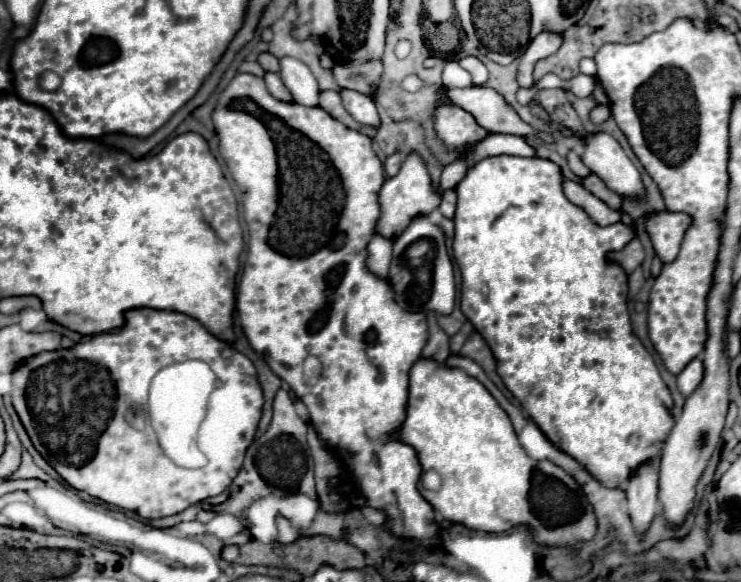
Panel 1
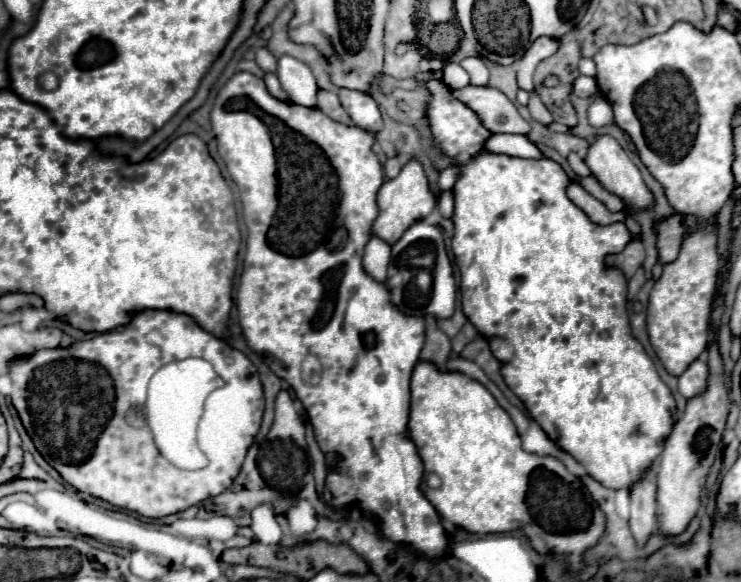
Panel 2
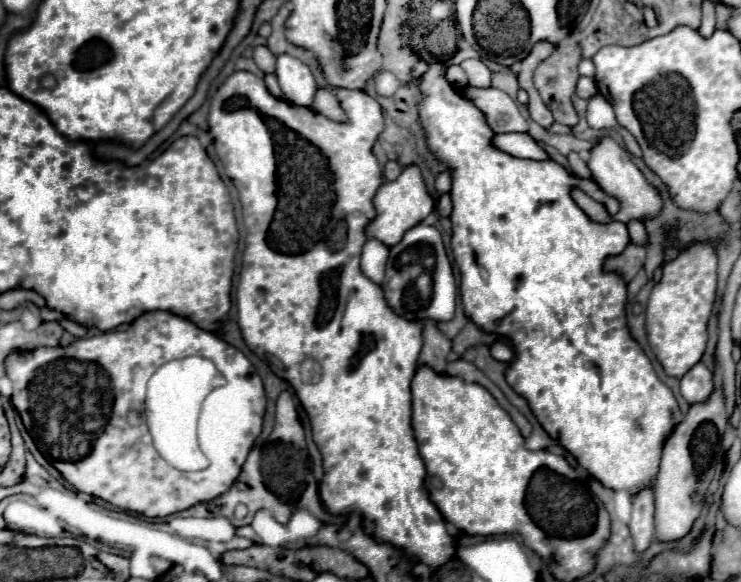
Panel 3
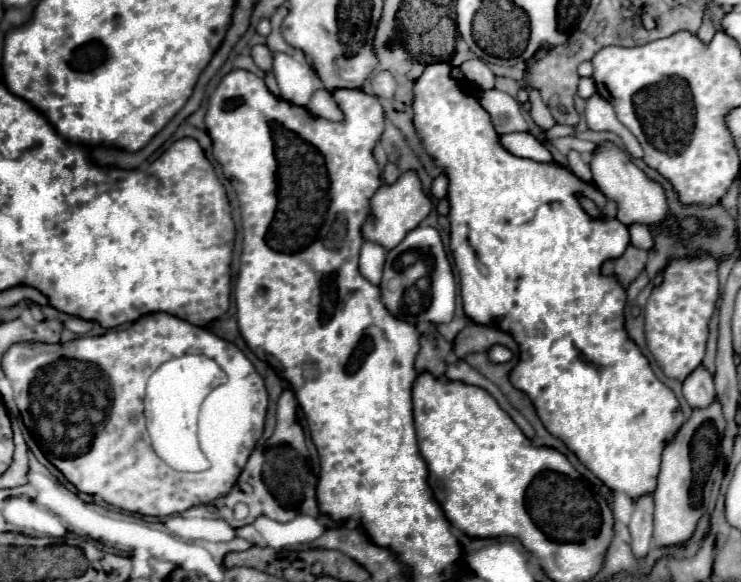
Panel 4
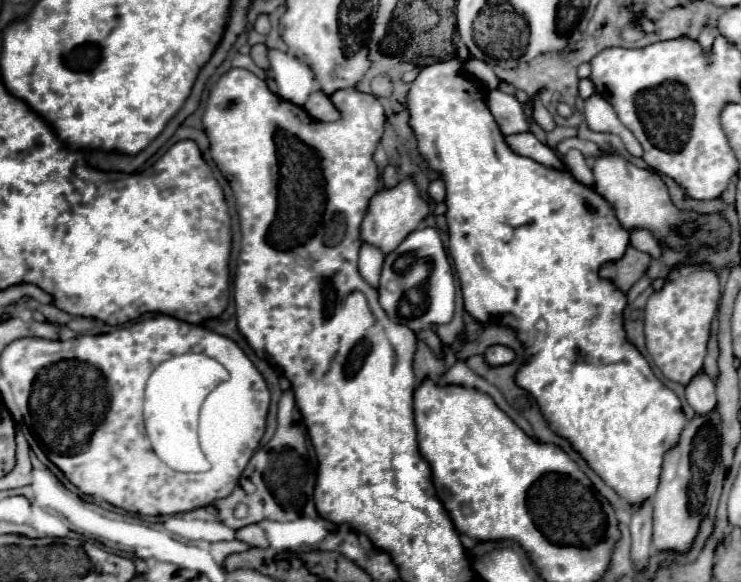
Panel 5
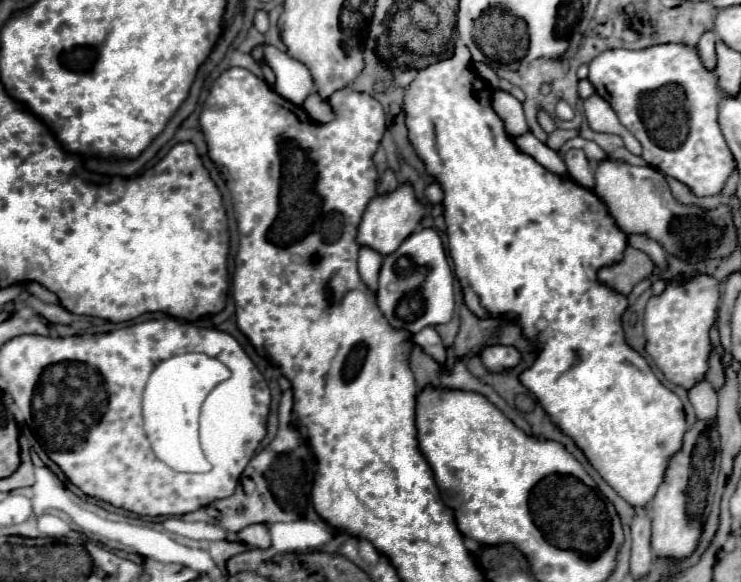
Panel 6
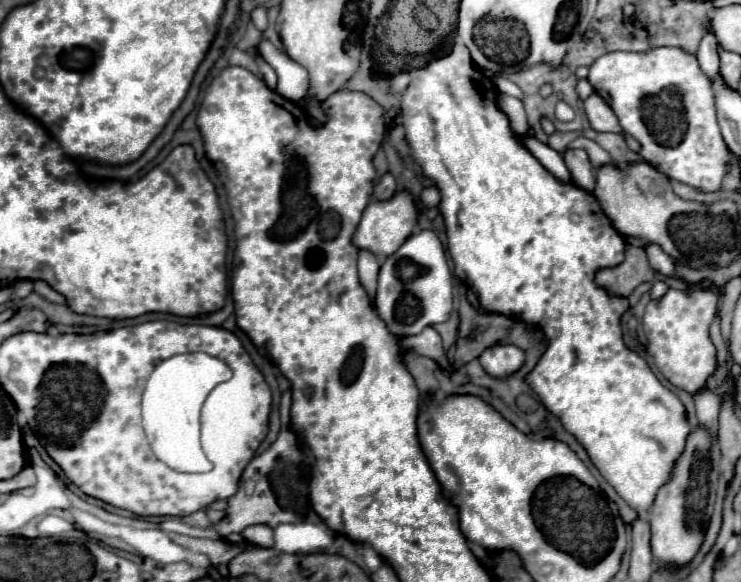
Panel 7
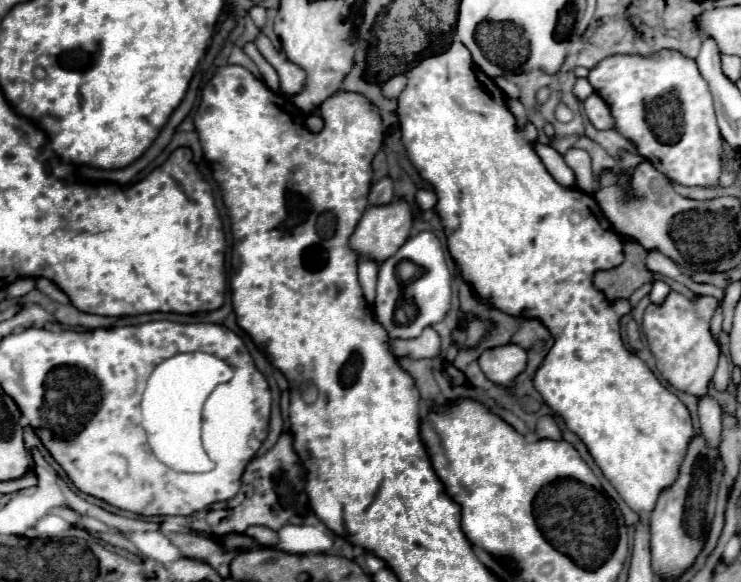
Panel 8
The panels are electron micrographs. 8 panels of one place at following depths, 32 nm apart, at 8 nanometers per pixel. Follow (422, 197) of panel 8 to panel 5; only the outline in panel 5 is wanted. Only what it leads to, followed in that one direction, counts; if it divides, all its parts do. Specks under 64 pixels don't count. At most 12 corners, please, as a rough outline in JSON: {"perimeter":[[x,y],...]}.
{"perimeter":[[438,178],[428,186],[428,196],[442,202],[446,196],[444,182]]}

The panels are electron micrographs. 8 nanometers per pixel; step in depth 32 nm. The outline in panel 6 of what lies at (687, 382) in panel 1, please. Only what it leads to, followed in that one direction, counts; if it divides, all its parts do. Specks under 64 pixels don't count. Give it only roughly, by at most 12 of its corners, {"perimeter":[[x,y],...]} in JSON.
{"perimeter":[[706,380],[688,392],[698,420],[716,420],[718,396]]}

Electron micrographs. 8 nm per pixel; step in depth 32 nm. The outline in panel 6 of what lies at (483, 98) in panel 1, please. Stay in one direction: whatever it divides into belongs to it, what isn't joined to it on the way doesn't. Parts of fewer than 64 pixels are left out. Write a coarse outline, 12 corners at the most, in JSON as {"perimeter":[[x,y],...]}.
{"perimeter":[[502,90],[494,92],[494,110],[508,134],[526,132],[522,102]]}

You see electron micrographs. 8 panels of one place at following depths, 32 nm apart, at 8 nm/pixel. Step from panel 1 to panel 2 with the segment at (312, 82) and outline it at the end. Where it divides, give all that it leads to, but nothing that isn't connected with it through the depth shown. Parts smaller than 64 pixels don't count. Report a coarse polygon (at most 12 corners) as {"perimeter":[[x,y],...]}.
{"perimeter":[[278,58],[276,70],[290,102],[316,104],[316,78],[292,58]]}

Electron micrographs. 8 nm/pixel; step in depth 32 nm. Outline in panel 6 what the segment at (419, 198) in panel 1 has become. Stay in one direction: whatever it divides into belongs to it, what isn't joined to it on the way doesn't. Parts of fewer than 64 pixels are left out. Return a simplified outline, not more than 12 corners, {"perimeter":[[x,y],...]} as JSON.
{"perimeter":[[402,184],[370,200],[356,234],[388,256],[416,230],[424,206]]}

